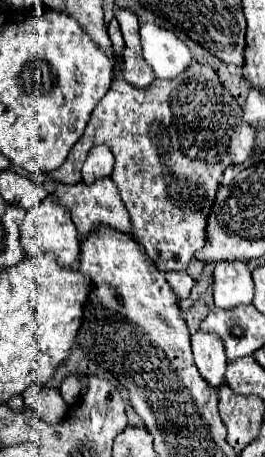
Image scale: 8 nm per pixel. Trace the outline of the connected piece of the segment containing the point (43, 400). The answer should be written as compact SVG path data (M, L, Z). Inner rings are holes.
M30 385L24 393L22 393L26 405L36 411L40 415L40 419L44 423L56 425L62 421L64 413L66 413L66 403L60 397L60 391L56 387L48 387L48 385Z

